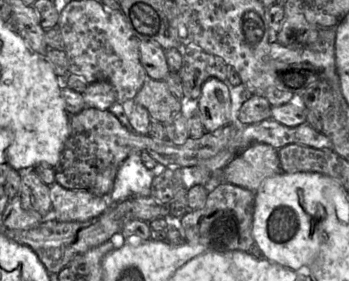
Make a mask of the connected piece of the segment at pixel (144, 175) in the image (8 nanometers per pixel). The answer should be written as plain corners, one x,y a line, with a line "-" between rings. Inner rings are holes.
131,153
118,167
114,185
109,194
109,207
128,198
151,195
154,178
166,167
158,165
154,170
146,168
141,160
141,153

